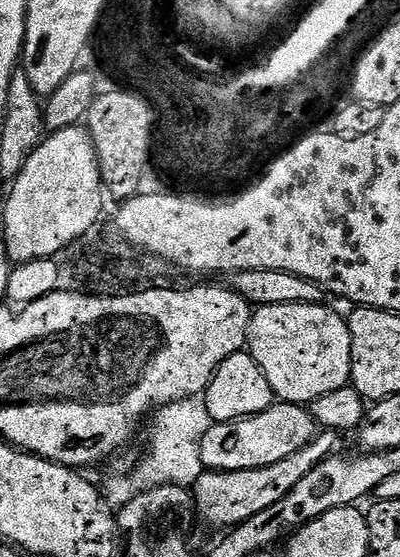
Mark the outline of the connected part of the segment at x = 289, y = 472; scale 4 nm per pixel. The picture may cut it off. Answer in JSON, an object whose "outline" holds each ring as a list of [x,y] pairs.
{"outline":[[[320,430],[315,439],[309,445],[305,445],[305,449],[293,453],[293,457],[285,461],[277,461],[277,465],[248,471],[208,470],[193,485],[194,510],[203,514],[205,522],[212,523],[215,527],[223,527],[222,529],[237,527],[249,521],[249,517],[269,509],[269,505],[277,505],[277,501],[284,499],[289,489],[293,489],[297,481],[302,481],[309,469],[336,454],[335,439],[336,432]]]}

